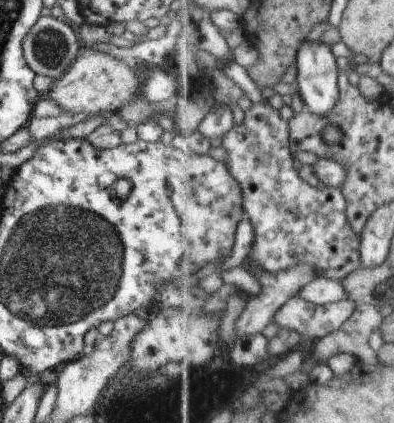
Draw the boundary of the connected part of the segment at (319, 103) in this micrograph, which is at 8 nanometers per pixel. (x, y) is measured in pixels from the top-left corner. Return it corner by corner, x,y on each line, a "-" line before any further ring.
307,37
301,40
296,58
296,79
298,80
299,93
304,106
307,106
318,115
325,118
340,99
340,87
338,79
340,70
337,67
337,59
330,49
331,45
318,41
309,41

